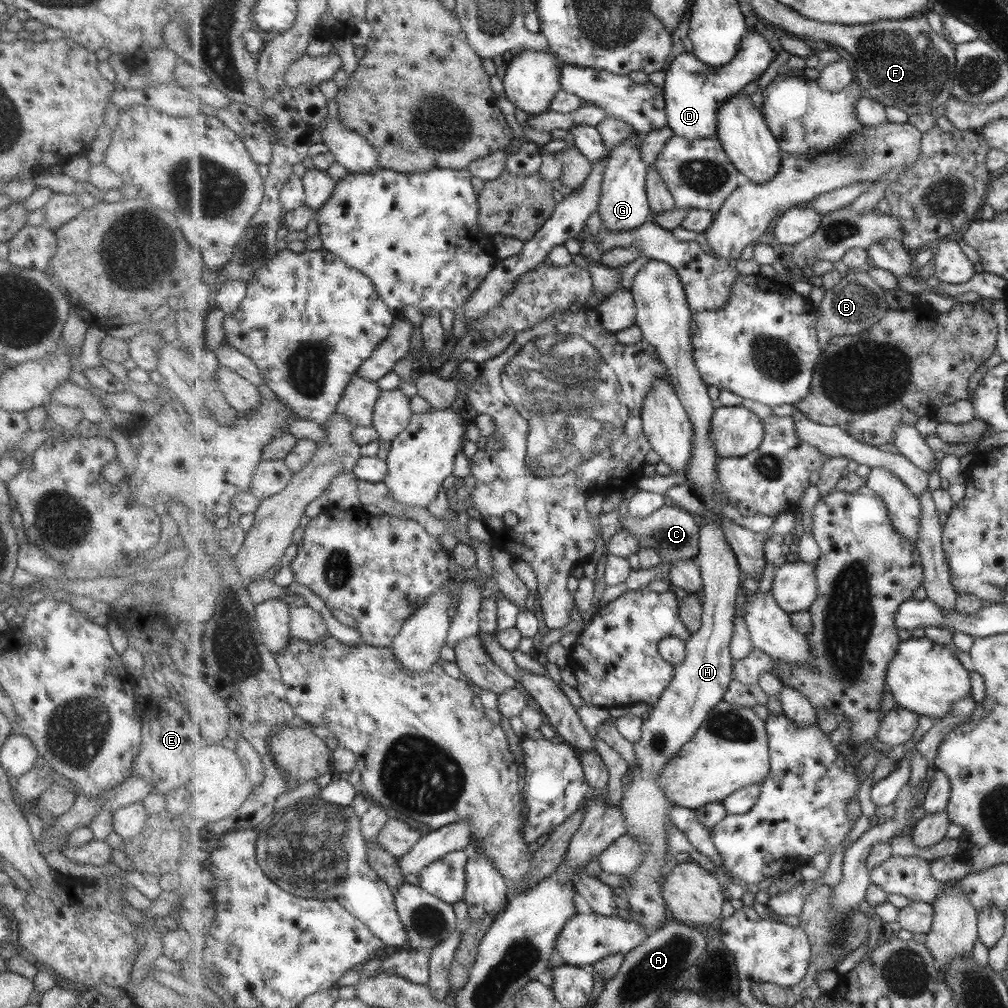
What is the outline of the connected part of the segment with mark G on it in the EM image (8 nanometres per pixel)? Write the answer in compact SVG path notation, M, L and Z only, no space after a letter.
M631 135L619 147L611 151L605 178L602 184L602 197L600 198L599 214L602 219L602 227L615 233L629 233L650 222L651 207L646 191L648 166L641 160L642 136Z

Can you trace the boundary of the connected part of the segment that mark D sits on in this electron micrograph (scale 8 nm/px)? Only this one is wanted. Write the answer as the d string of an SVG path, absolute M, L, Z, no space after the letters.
M749 32L742 42L738 56L723 66L707 66L695 56L695 53L687 48L672 61L671 66L665 71L666 77L663 90L667 104L667 117L669 128L674 135L687 139L687 141L699 141L699 139L718 138L717 130L719 120L717 115L721 111L721 104L731 101L739 95L741 90L759 80L761 74L771 66L775 60L775 47L759 32Z

